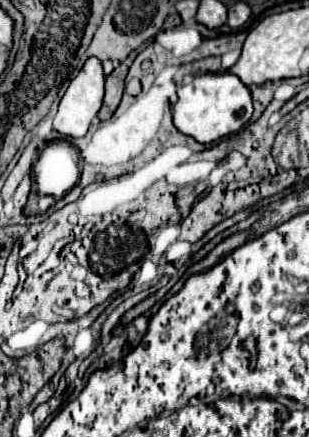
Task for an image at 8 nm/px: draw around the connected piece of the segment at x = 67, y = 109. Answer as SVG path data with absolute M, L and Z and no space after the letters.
M88 57L80 73L72 79L64 97L60 99L58 113L54 117L54 129L64 137L86 135L90 121L102 107L104 99L104 71L102 61Z

